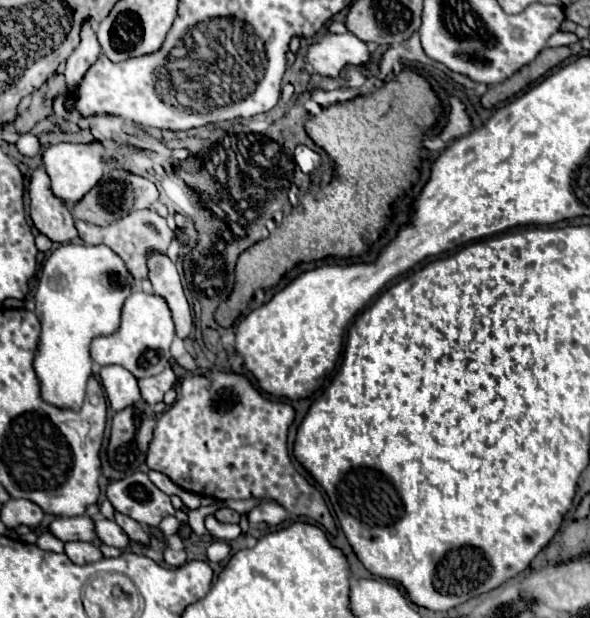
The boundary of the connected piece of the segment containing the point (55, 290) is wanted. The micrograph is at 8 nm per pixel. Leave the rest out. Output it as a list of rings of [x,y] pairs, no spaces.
[[[60,244],[42,266],[36,316],[42,324],[34,354],[34,372],[40,380],[44,402],[78,412],[92,376],[90,342],[98,336],[114,334],[120,326],[120,310],[132,290],[132,276],[124,262],[108,246]]]

